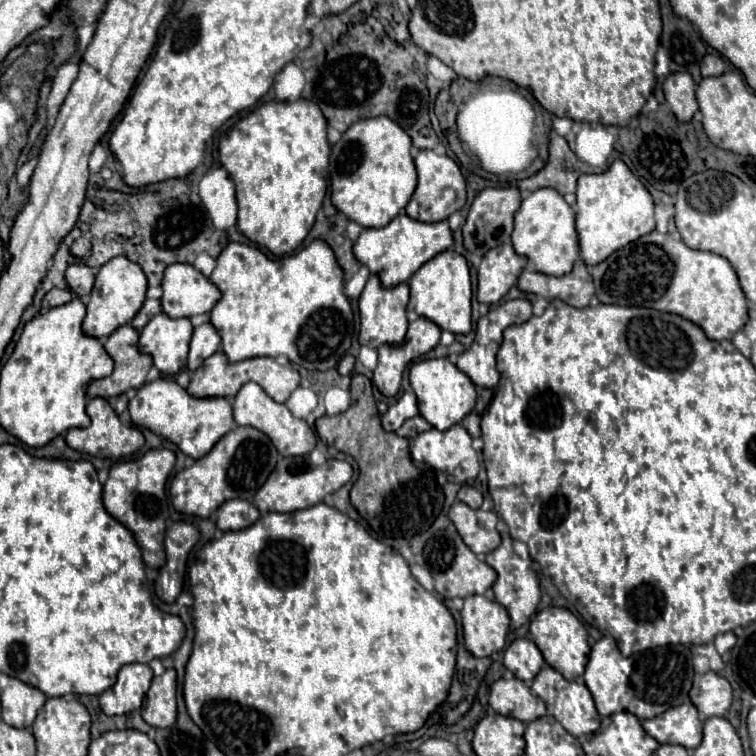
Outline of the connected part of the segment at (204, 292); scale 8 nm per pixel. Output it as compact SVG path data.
M171 264L163 276L161 308L171 318L207 314L219 298L219 288L191 264Z

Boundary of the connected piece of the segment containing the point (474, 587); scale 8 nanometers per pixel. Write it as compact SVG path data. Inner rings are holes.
M453 526L435 532L429 542L425 544L425 562L427 568L435 580L435 590L439 596L443 598L467 598L471 594L485 594L487 588L491 588L491 584L495 582L495 570L491 566L487 566L485 562L477 560L477 556L467 548L467 544L463 542L463 538L457 534L457 530Z

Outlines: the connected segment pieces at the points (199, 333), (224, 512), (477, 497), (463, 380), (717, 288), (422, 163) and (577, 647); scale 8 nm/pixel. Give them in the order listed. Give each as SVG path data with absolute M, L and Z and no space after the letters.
M207 320L203 324L199 324L193 330L193 338L191 338L191 346L189 346L189 358L187 358L187 368L195 370L199 368L199 364L203 364L203 360L211 354L215 354L221 346L221 336L219 332L215 332L215 326Z
M227 500L227 504L219 506L219 518L217 518L217 528L227 532L227 530L241 530L251 526L259 518L259 510L255 504L247 500Z
M463 486L463 488L459 490L459 494L457 494L457 500L465 502L465 504L471 506L471 508L481 508L481 504L483 504L481 492L477 492L473 486Z
M431 358L413 362L409 368L409 380L419 402L419 414L437 430L447 430L453 424L459 424L463 416L467 416L475 408L477 398L475 384L471 382L469 376L459 372L459 368L451 364L449 358Z
M657 230L595 264L591 276L599 302L679 314L701 326L711 340L731 340L747 324L747 298L729 260L713 252L693 250L685 242Z
M419 150L419 154L415 156L415 166L417 166L417 188L405 208L411 218L419 222L441 222L449 218L451 212L463 208L467 198L465 178L459 166L447 154L439 154L435 150Z
M549 606L549 608L541 610L541 612L537 612L537 616L531 620L529 636L537 644L537 648L541 650L545 662L551 668L555 668L557 672L561 672L567 680L575 680L575 678L583 676L587 660L589 660L587 630L567 608Z

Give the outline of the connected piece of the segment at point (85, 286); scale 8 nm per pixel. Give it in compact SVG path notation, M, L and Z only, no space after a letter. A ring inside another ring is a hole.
M71 264L65 272L67 284L75 296L81 300L87 300L91 294L91 288L95 284L95 272L87 264Z

